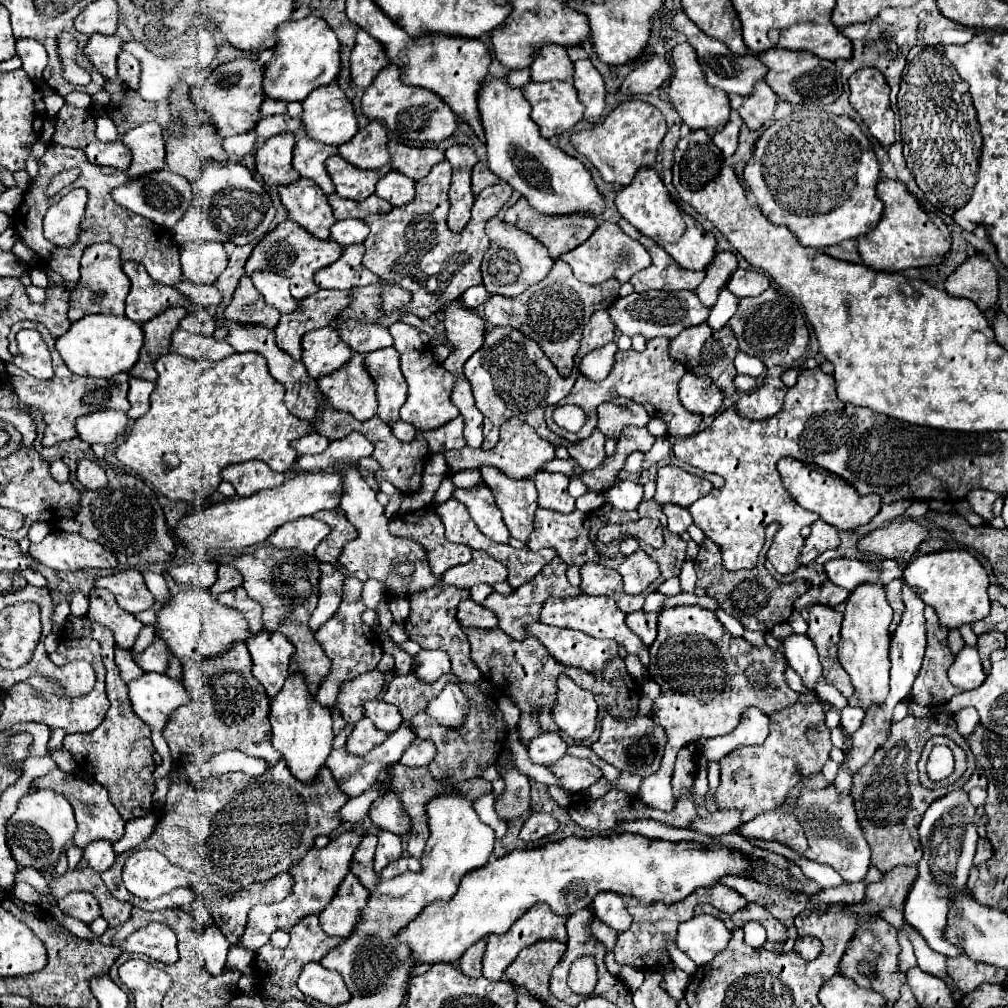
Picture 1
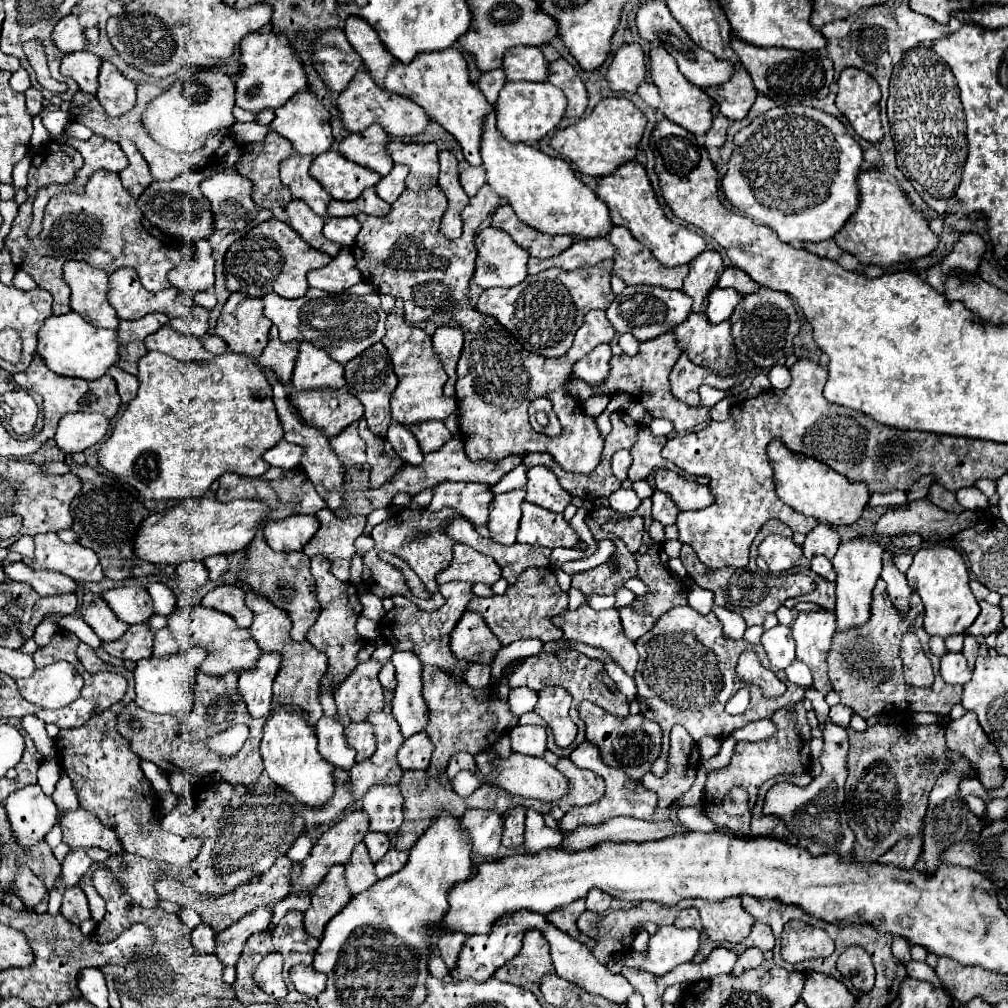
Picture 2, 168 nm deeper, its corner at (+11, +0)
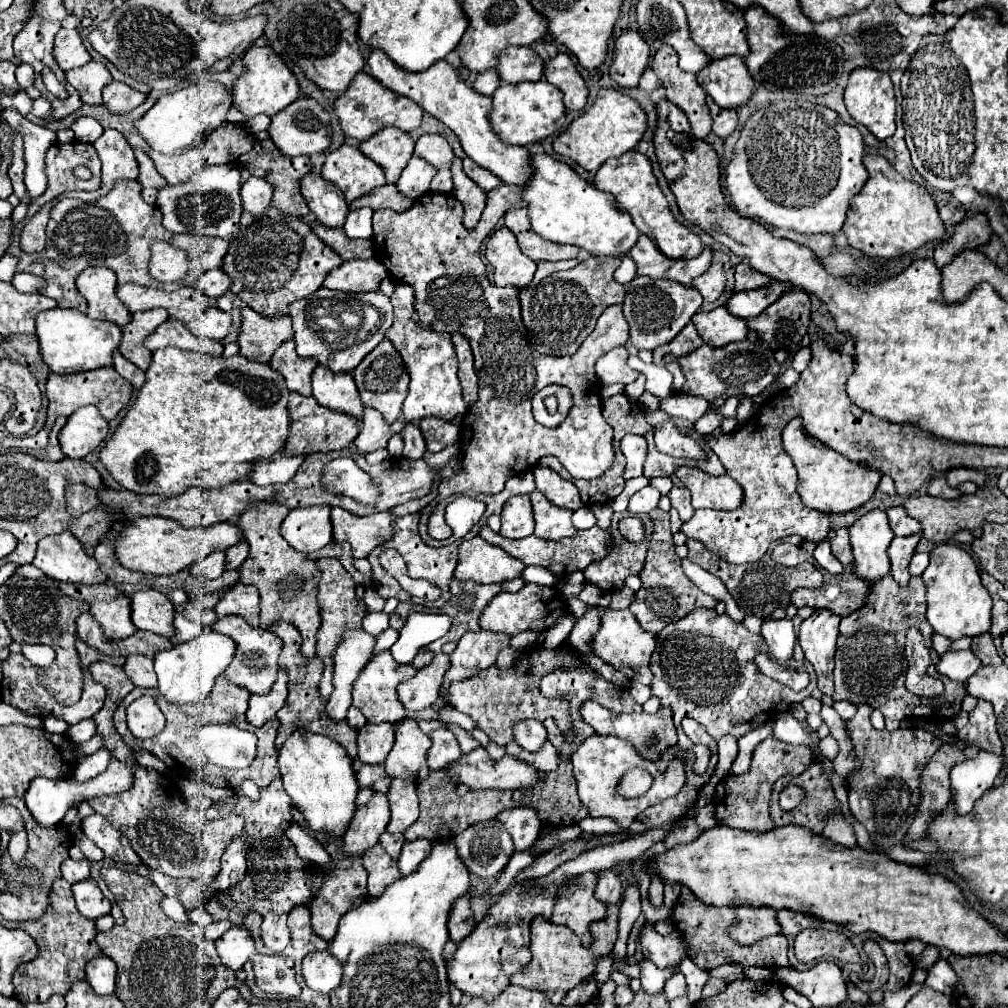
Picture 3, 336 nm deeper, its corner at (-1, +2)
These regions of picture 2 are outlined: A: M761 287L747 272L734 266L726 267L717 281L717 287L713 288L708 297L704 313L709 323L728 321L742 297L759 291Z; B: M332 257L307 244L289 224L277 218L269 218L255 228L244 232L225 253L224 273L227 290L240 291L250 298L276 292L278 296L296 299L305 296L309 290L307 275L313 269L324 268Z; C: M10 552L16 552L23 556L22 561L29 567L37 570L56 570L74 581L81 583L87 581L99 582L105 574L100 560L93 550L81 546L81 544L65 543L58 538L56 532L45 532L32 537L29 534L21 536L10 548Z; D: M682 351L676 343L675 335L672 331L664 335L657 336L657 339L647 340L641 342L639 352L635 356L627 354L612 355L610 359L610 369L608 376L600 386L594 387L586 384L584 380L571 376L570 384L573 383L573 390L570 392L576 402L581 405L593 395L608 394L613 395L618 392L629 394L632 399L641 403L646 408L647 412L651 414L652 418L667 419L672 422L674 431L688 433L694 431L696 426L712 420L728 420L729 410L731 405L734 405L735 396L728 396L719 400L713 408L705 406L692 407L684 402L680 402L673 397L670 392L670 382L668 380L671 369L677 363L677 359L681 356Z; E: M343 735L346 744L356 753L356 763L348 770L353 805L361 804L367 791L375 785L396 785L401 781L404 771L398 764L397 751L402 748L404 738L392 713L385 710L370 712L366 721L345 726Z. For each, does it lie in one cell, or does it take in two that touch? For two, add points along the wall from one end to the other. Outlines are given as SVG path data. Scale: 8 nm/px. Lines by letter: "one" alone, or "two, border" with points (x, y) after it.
A: two, border (717, 287), (732, 287), (741, 297)
B: one
C: two, border (34, 537), (34, 551), (30, 556), (23, 557)
D: one
E: two, border (365, 721), (372, 728), (375, 749), (368, 757), (356, 762)

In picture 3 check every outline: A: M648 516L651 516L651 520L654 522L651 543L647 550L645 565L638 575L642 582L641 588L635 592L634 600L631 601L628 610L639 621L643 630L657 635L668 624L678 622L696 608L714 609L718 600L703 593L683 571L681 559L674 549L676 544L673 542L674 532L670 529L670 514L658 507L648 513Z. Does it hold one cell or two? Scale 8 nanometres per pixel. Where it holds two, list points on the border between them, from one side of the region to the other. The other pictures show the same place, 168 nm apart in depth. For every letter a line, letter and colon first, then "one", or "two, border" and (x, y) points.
A: one

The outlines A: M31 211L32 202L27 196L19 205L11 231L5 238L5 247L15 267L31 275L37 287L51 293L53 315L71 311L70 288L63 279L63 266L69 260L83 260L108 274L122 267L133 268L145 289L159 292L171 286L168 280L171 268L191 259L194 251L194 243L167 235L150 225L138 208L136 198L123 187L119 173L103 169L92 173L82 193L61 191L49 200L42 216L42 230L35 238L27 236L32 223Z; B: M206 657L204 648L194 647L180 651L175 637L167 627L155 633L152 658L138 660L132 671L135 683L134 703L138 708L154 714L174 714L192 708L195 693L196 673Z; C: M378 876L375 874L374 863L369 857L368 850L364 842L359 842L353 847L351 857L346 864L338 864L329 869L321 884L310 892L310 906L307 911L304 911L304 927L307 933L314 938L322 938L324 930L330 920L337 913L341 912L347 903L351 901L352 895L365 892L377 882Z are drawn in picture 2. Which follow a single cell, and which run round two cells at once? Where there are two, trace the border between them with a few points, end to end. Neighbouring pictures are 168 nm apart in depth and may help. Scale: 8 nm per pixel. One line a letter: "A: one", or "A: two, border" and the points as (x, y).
A: one
B: two, border (180, 651), (165, 657), (152, 657)
C: two, border (344, 865), (343, 875), (351, 895)

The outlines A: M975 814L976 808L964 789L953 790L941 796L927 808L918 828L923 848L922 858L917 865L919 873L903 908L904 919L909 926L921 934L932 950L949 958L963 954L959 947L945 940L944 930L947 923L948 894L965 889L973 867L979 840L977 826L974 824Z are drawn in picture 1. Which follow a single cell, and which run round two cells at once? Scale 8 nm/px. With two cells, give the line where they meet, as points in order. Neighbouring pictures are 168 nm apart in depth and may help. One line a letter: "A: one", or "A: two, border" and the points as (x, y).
A: one

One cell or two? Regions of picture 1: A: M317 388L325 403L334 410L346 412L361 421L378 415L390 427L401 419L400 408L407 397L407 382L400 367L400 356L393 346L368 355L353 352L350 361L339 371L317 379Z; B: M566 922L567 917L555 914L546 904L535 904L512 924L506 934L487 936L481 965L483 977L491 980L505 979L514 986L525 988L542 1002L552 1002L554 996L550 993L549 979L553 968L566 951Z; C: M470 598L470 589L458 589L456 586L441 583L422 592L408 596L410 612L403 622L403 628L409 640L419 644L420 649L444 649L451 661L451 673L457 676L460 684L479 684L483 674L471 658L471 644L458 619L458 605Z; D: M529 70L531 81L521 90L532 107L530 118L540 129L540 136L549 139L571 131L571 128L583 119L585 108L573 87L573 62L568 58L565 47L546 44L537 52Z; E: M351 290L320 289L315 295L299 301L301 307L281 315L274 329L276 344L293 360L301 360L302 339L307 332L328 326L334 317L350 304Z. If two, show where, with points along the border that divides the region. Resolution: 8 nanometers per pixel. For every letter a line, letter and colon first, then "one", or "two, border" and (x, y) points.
A: two, border (365, 355), (362, 364), (372, 380), (377, 414)
B: two, border (564, 943), (556, 939), (539, 939), (524, 947), (505, 968), (502, 975), (503, 978)
C: one
D: two, border (531, 81), (552, 80), (572, 81)
E: one

